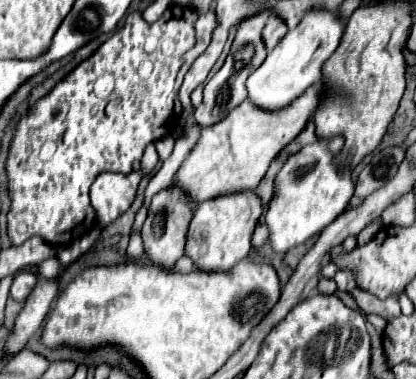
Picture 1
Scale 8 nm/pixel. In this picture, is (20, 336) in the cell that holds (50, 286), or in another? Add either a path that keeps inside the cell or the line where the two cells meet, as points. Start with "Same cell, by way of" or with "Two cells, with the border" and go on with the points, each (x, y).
Same cell, by way of (38, 312)

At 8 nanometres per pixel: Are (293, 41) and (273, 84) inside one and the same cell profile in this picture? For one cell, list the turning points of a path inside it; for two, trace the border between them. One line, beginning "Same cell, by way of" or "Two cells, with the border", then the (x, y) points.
Same cell, by way of (283, 63)

